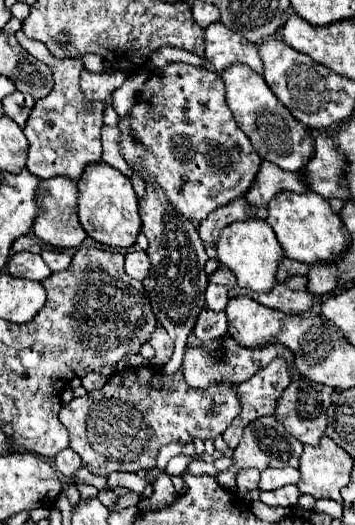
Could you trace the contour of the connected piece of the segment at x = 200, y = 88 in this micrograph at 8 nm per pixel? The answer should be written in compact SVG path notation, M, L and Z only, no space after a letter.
M171 63L157 69L137 95L129 117L119 119L121 155L143 161L143 173L165 189L167 199L187 219L203 221L213 209L247 193L261 159L243 137L225 103L219 73L189 63Z

